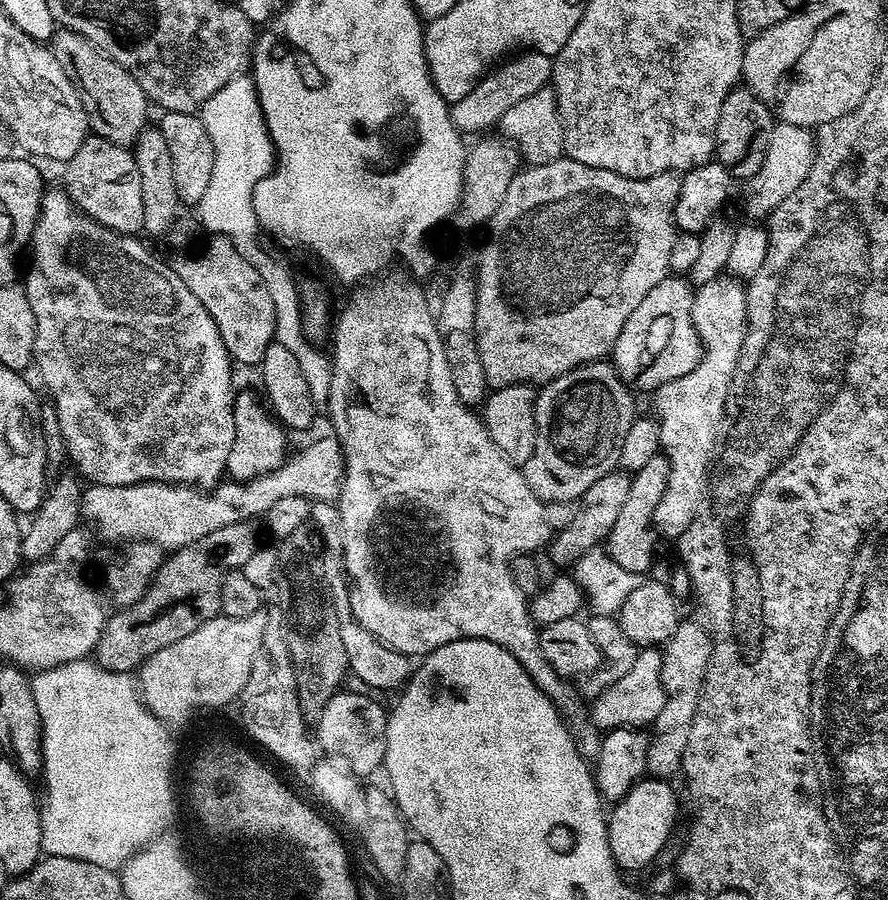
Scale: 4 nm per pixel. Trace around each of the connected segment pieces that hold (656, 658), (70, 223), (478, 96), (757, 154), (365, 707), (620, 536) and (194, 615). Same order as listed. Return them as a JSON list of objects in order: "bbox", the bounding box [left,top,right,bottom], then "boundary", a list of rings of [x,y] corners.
[{"bbox":[590,647,664,730],"boundary":[[[659,647],[642,648],[638,658],[634,658],[634,667],[622,674],[618,682],[595,697],[591,701],[590,715],[592,723],[601,730],[613,728],[647,729],[658,718],[658,713],[664,705],[664,687],[662,686],[662,666],[664,654]]]},{"bbox":[22,187,237,490],"boundary":[[[49,187],[40,198],[40,213],[32,231],[30,253],[32,265],[28,268],[28,277],[23,277],[22,287],[30,298],[30,310],[34,310],[36,323],[35,363],[40,363],[40,376],[52,395],[51,403],[56,410],[58,426],[62,430],[64,447],[67,455],[76,463],[75,471],[85,481],[92,484],[109,484],[110,486],[130,486],[131,484],[182,484],[199,486],[211,490],[221,483],[225,475],[230,446],[234,446],[234,402],[237,389],[232,388],[232,368],[234,361],[228,355],[226,346],[220,337],[214,318],[190,294],[186,282],[178,278],[171,263],[163,264],[146,245],[136,236],[126,236],[112,228],[94,222],[85,212],[77,209],[63,187]]]},{"bbox":[451,50,553,134],"boundary":[[[528,50],[523,54],[513,55],[507,62],[493,67],[477,82],[474,90],[466,94],[466,98],[451,105],[452,121],[456,129],[461,134],[468,134],[468,132],[484,134],[487,133],[484,132],[487,128],[495,129],[499,125],[502,114],[506,114],[506,110],[512,109],[517,102],[522,102],[522,98],[530,98],[534,90],[542,90],[546,87],[552,78],[552,61],[553,57],[535,50]]]},{"bbox":[714,86,773,182],"boundary":[[[737,86],[730,94],[726,94],[726,102],[722,102],[722,110],[718,110],[714,156],[731,174],[733,181],[748,182],[758,174],[766,158],[766,146],[770,146],[770,134],[773,127],[773,109],[763,104],[748,87]]]},{"bbox":[314,691,388,778],"boundary":[[[336,691],[330,698],[330,702],[326,702],[324,709],[318,713],[317,720],[320,721],[317,722],[316,728],[314,724],[314,736],[319,747],[323,751],[324,748],[328,751],[325,753],[339,758],[353,776],[363,778],[363,776],[370,775],[375,768],[379,769],[383,765],[386,754],[388,712],[372,697],[375,695],[367,691],[344,691]]]},{"bbox":[606,454,669,574],"boundary":[[[661,454],[650,458],[650,463],[642,466],[642,470],[632,476],[630,495],[626,498],[621,513],[614,521],[614,530],[610,530],[606,541],[608,556],[614,558],[614,562],[618,562],[622,570],[644,574],[652,564],[652,551],[656,548],[656,540],[658,541],[658,533],[653,527],[654,512],[658,510],[658,502],[662,502],[662,494],[666,494],[669,474],[668,457]]]},{"bbox":[94,523,258,673],"boundary":[[[251,523],[222,526],[222,530],[214,530],[214,534],[206,534],[206,538],[198,538],[198,542],[190,542],[190,546],[175,549],[161,564],[156,572],[156,579],[128,608],[122,608],[107,617],[104,629],[94,649],[95,659],[101,668],[111,672],[135,673],[144,661],[148,660],[163,648],[169,648],[178,638],[186,638],[186,634],[194,634],[198,626],[210,622],[221,615],[220,599],[222,598],[222,578],[230,570],[240,570],[250,556],[258,549],[256,532]]]}]

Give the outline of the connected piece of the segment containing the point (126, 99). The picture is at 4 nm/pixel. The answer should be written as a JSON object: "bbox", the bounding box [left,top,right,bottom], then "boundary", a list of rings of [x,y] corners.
{"bbox":[50,28,150,149],"boundary":[[[68,28],[53,31],[50,47],[54,58],[58,58],[58,66],[66,70],[76,86],[76,93],[80,95],[80,101],[86,110],[89,129],[97,136],[131,149],[140,137],[141,130],[149,123],[150,101],[142,86],[138,86],[135,78],[121,64],[110,59],[94,42]]]}

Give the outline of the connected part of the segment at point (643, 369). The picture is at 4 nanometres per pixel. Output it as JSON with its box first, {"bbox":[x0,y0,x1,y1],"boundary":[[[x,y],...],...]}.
{"bbox":[610,274,705,394],"boundary":[[[670,274],[626,318],[626,326],[622,326],[622,334],[618,334],[612,347],[610,363],[629,389],[652,394],[666,382],[674,382],[674,378],[682,378],[682,374],[690,374],[698,366],[705,347],[694,326],[693,297],[693,285],[683,275]]]}

